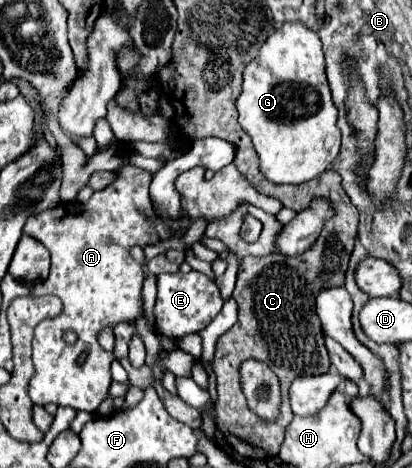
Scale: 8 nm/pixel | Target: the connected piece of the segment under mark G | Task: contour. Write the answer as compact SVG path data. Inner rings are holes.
M286 22L282 24L278 30L274 30L268 40L264 42L264 46L260 48L260 54L254 58L254 62L250 62L246 68L244 68L244 84L242 84L242 92L240 96L236 98L236 108L238 108L238 122L242 126L242 130L250 136L252 144L254 144L254 150L258 154L258 160L260 160L260 172L274 184L302 184L302 182L308 182L312 180L314 176L326 172L330 168L330 164L334 162L334 158L338 156L338 150L340 150L340 130L336 128L336 118L338 118L338 110L334 108L334 102L332 102L332 96L330 96L330 86L328 86L328 80L326 80L326 72L324 72L324 54L322 54L322 42L318 40L318 34L308 30L306 26L298 24L298 22Z

